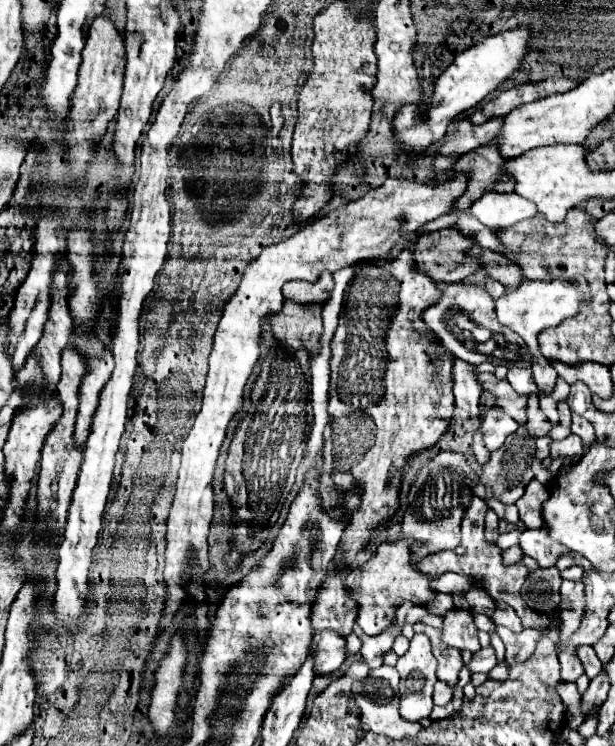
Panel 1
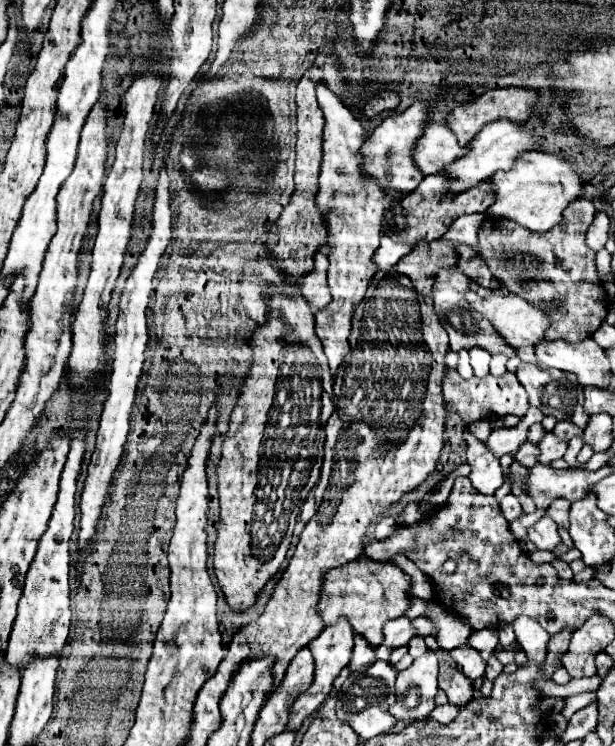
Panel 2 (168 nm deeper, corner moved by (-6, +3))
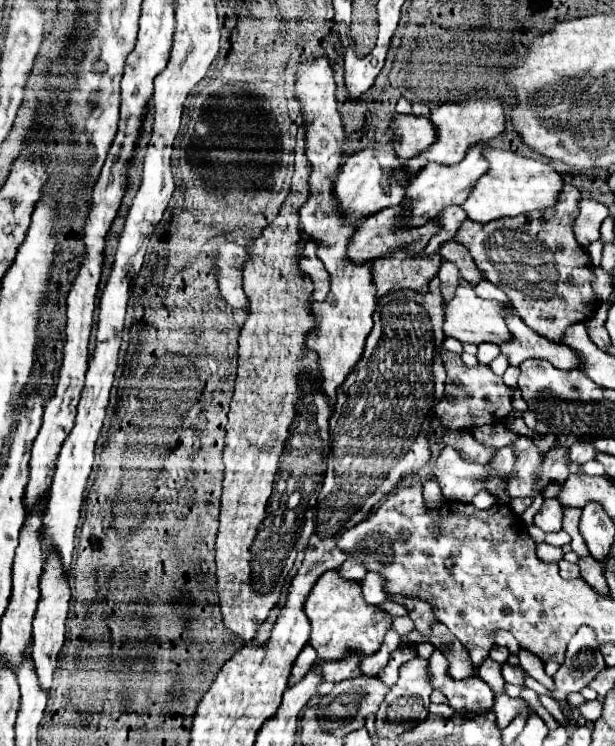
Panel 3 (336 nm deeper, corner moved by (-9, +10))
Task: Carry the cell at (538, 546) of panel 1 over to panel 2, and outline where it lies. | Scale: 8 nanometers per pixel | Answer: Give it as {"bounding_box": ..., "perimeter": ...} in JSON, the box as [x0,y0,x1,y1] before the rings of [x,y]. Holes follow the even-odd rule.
{"bounding_box":[527,517,561,551],"perimeter":[[[543,517],[533,527],[529,527],[527,537],[529,537],[529,541],[533,541],[537,545],[537,549],[543,549],[543,551],[553,551],[561,543],[555,521],[549,517]]]}

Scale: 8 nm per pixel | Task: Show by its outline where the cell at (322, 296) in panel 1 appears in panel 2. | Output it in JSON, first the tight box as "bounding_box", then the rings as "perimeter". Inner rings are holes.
{"bounding_box":[297,250,331,311],"perimeter":[[[319,250],[314,255],[314,267],[315,270],[303,275],[297,285],[299,285],[301,293],[303,293],[303,297],[313,307],[313,311],[319,311],[331,301],[331,293],[327,282],[329,261],[326,253],[322,250]]]}

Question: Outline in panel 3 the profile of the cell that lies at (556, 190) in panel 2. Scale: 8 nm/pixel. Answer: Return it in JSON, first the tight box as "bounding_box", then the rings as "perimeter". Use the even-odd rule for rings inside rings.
{"bounding_box":[462,150,564,224],"perimeter":[[[492,150],[484,152],[490,168],[488,172],[476,182],[468,200],[462,204],[464,212],[470,220],[486,224],[500,218],[512,218],[522,212],[532,212],[538,208],[548,208],[556,204],[558,192],[562,190],[564,182],[558,172],[548,162],[540,162],[534,158],[520,156],[514,150]]]}

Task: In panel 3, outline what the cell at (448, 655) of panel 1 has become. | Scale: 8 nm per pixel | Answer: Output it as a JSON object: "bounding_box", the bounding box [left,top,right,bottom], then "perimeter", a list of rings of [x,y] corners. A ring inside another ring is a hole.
{"bounding_box":[428,652,494,716],"perimeter":[[[434,652],[428,664],[428,670],[432,672],[432,688],[446,696],[446,702],[454,714],[474,716],[492,710],[494,692],[480,676],[474,674],[460,682],[450,680],[450,676],[446,676],[446,658],[442,652]]]}

